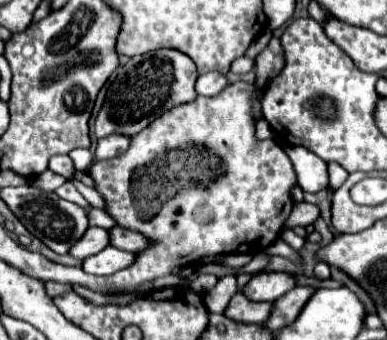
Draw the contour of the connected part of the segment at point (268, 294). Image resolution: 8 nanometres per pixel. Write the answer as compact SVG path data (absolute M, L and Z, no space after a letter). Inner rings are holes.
M259 272L243 288L243 296L253 302L273 302L295 286L295 280L287 272Z

